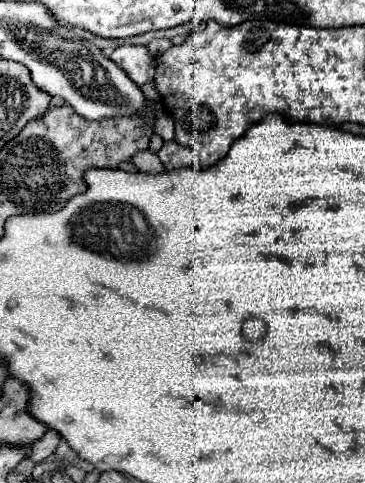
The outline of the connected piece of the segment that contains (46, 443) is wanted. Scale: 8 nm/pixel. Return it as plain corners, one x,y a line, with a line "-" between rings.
48,430
42,438
31,447
29,459
33,463
39,463
55,452
61,441
61,436
54,430

